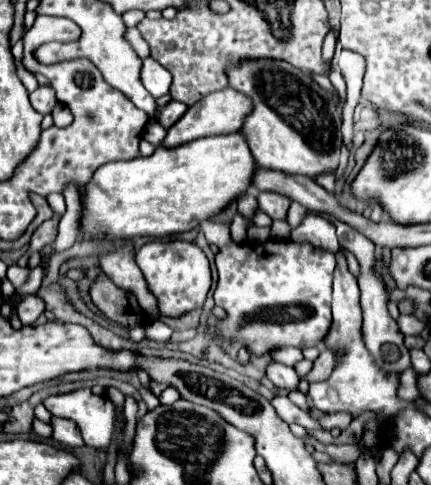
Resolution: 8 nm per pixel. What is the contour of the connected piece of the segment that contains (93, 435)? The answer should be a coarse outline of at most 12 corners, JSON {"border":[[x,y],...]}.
{"border":[[84,388],[48,396],[54,416],[76,422],[86,446],[108,450],[114,406]]}

